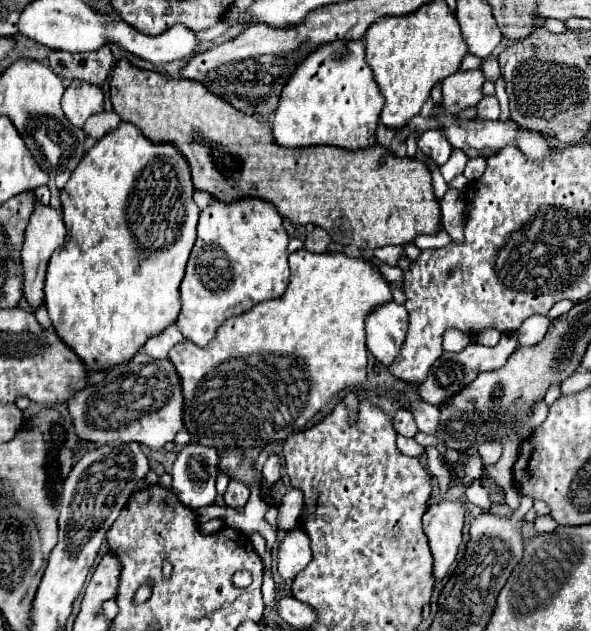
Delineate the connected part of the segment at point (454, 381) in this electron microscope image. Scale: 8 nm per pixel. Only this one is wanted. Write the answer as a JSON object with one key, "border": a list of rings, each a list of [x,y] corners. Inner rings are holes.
{"border":[[[505,335],[503,341],[499,341],[495,347],[485,347],[485,345],[479,345],[479,343],[471,343],[467,345],[463,351],[459,353],[443,353],[435,363],[433,367],[429,369],[429,377],[425,379],[425,383],[419,387],[419,395],[423,397],[423,401],[427,403],[433,403],[433,405],[441,405],[445,403],[447,399],[451,399],[455,393],[463,391],[471,381],[475,381],[475,377],[481,373],[481,371],[493,371],[493,369],[499,369],[507,359],[509,355],[517,349],[517,339],[515,335]]]}

